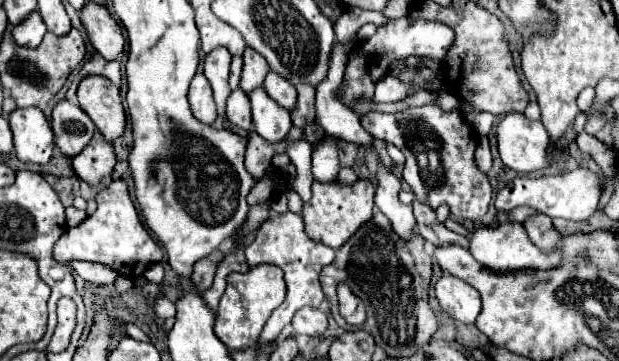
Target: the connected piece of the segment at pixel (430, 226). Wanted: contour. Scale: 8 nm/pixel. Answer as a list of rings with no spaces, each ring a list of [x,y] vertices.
[[[414,200],[414,216],[416,216],[416,232],[424,239],[424,251],[431,255],[435,248],[442,248],[442,246],[462,246],[468,248],[468,240],[450,232],[444,224],[440,224],[436,220],[436,214],[432,208],[428,208],[426,204],[416,204]]]

